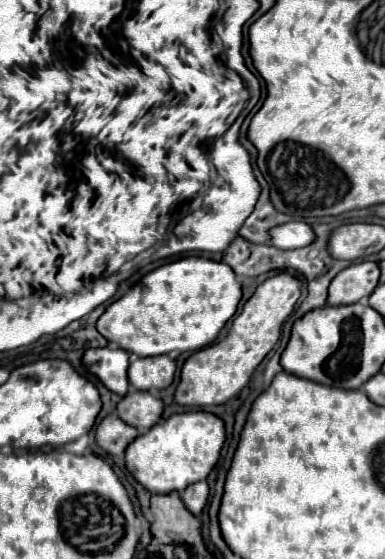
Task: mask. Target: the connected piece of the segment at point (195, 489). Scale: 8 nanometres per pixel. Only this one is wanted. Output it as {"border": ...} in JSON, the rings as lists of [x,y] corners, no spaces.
{"border":[[[198,481],[190,487],[186,487],[186,491],[182,493],[182,501],[184,501],[186,509],[194,515],[198,515],[204,509],[206,499],[208,499],[208,483],[206,481]]]}

